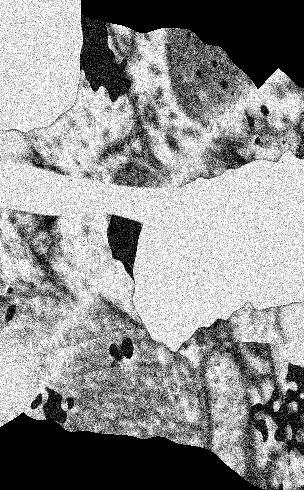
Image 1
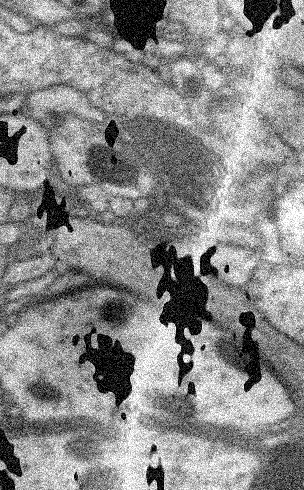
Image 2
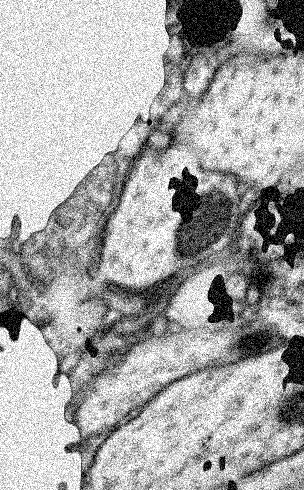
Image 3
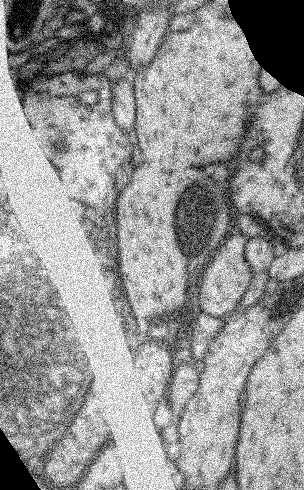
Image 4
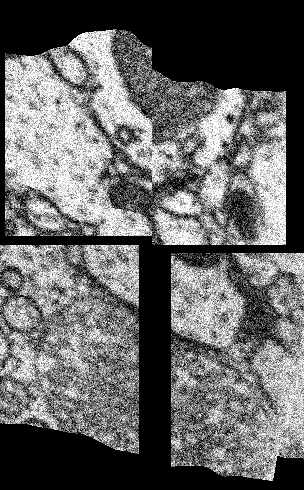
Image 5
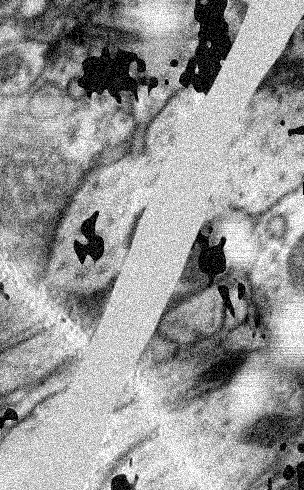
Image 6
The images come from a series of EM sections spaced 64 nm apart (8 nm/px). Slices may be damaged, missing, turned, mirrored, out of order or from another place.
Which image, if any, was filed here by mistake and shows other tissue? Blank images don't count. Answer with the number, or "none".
2

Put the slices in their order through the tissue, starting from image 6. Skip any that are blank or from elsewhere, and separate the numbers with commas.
6, 5, 4, 1, 3

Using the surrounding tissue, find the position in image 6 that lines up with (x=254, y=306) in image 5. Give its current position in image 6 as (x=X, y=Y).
(x=96, y=299)

